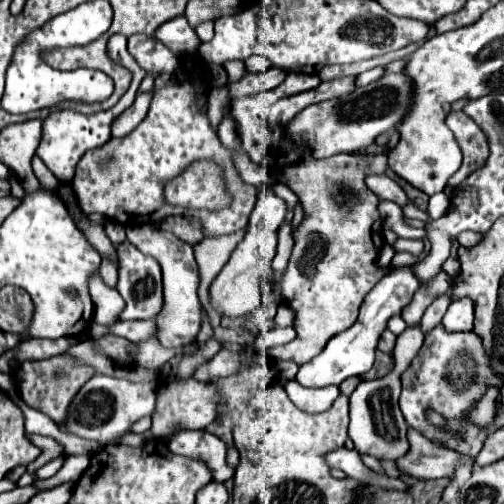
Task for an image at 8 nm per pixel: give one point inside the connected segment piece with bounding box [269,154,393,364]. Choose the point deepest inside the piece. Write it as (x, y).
(334, 264)

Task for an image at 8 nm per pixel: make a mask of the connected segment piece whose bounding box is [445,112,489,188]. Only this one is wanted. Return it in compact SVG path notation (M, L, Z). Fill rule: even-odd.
M451 112L445 122L447 122L447 128L453 132L463 156L461 168L447 182L449 188L455 188L473 170L477 170L485 164L489 146L487 146L487 138L485 138L483 130L479 126L475 126L475 122L465 112Z

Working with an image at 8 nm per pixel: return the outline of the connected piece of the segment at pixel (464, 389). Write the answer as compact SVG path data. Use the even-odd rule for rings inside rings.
M437 326L425 336L425 342L419 354L413 358L409 368L401 374L401 382L403 382L403 390L401 390L399 406L407 424L417 428L431 440L441 442L443 446L463 454L469 452L469 444L477 436L477 428L463 422L465 414L473 408L473 402L481 398L481 392L485 392L489 384L495 384L495 386L503 384L503 380L493 372L491 360L485 356L481 340L477 340L475 334L471 332L449 334L443 330L443 326ZM427 408L433 408L439 414L443 414L449 420L449 430L463 432L463 440L455 440L451 434L443 434L433 426L429 426L429 422L425 420Z

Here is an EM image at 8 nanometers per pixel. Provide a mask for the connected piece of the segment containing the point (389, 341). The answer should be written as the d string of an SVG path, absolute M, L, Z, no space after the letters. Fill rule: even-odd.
M385 330L385 332L381 334L381 340L379 340L379 350L381 350L383 354L393 354L395 338L397 338L397 336L395 336L391 330Z

